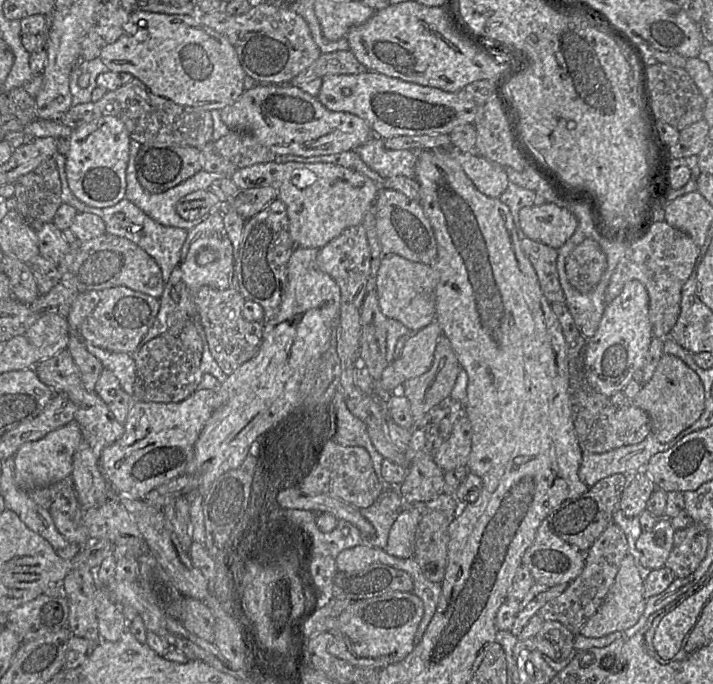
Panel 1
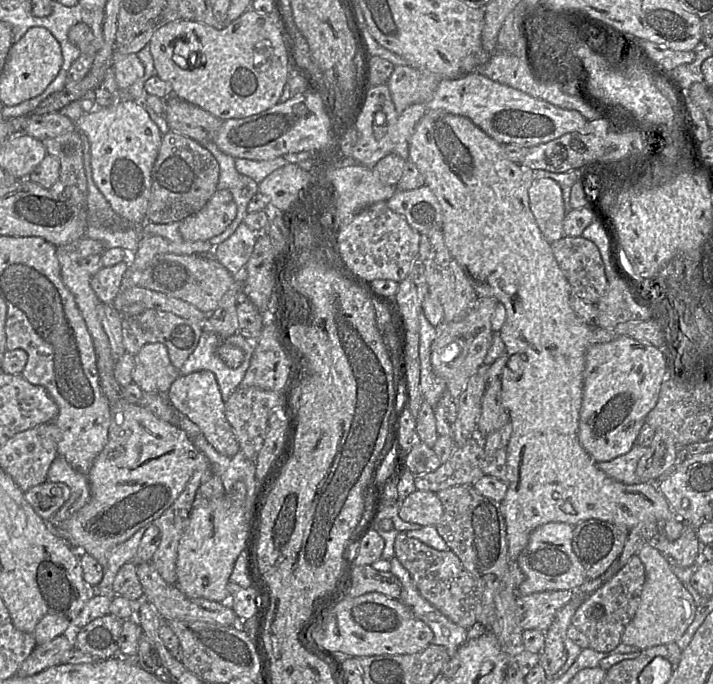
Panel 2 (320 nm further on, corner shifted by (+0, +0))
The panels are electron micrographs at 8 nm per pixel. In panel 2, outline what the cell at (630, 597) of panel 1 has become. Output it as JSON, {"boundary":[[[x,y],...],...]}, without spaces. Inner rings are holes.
{"boundary":[[[651,544],[641,547],[637,556],[645,566],[646,580],[640,605],[626,625],[621,642],[645,650],[653,646],[675,643],[688,629],[693,620],[696,606],[686,586],[675,575],[672,564]]]}

